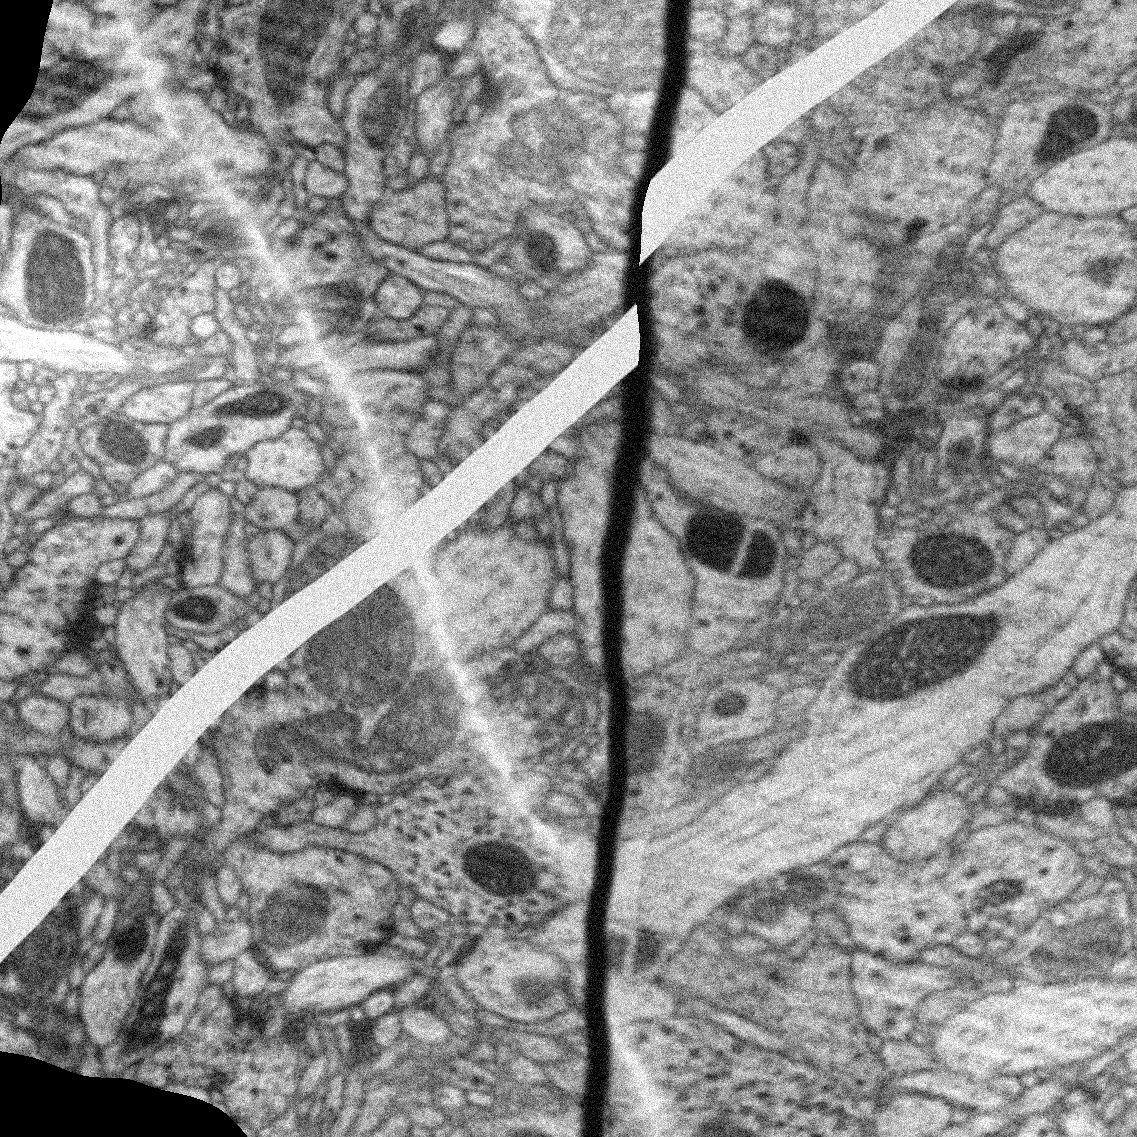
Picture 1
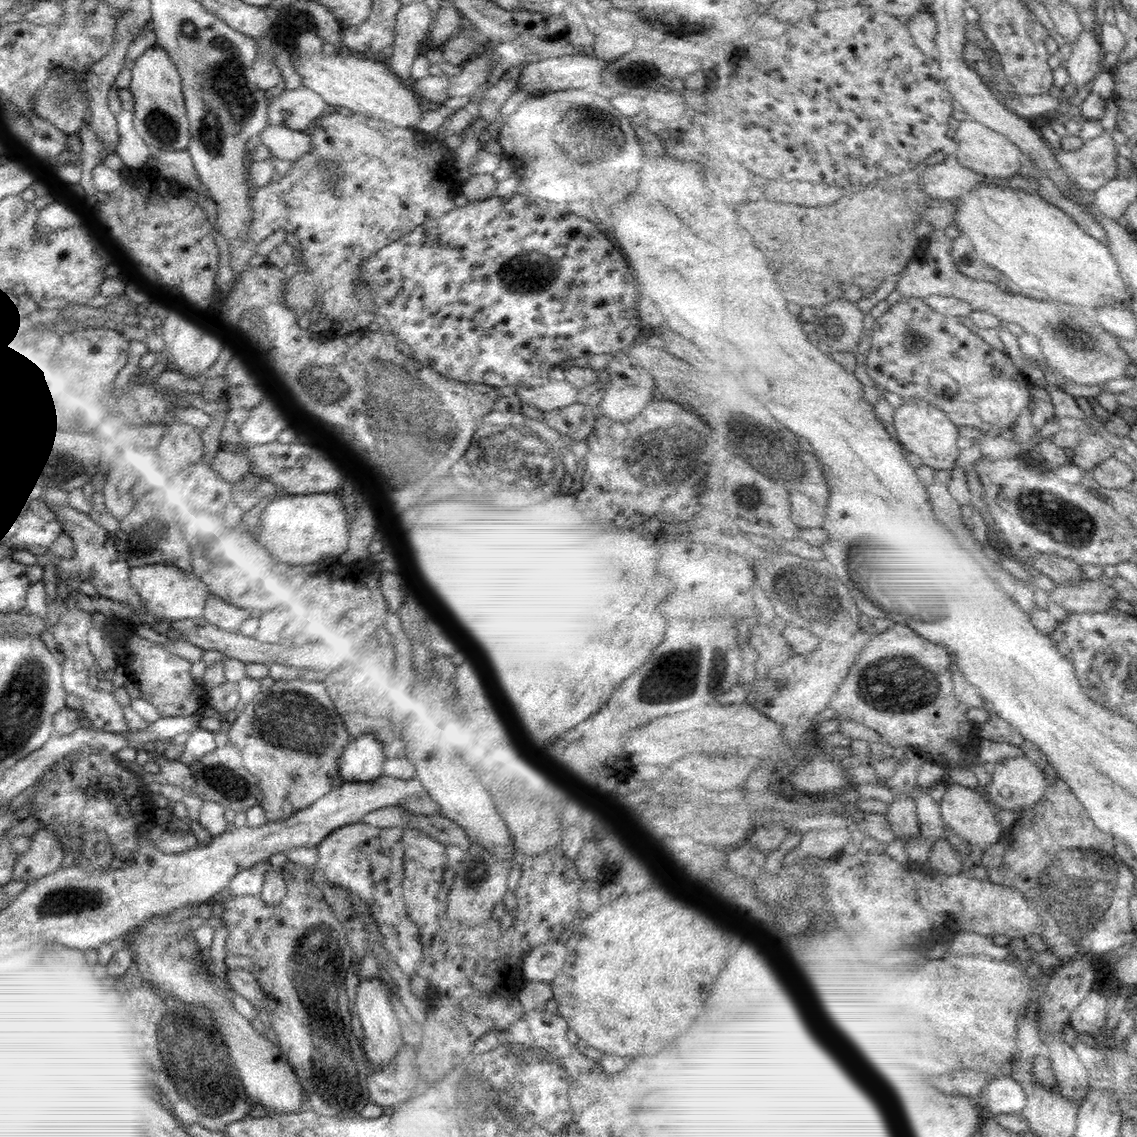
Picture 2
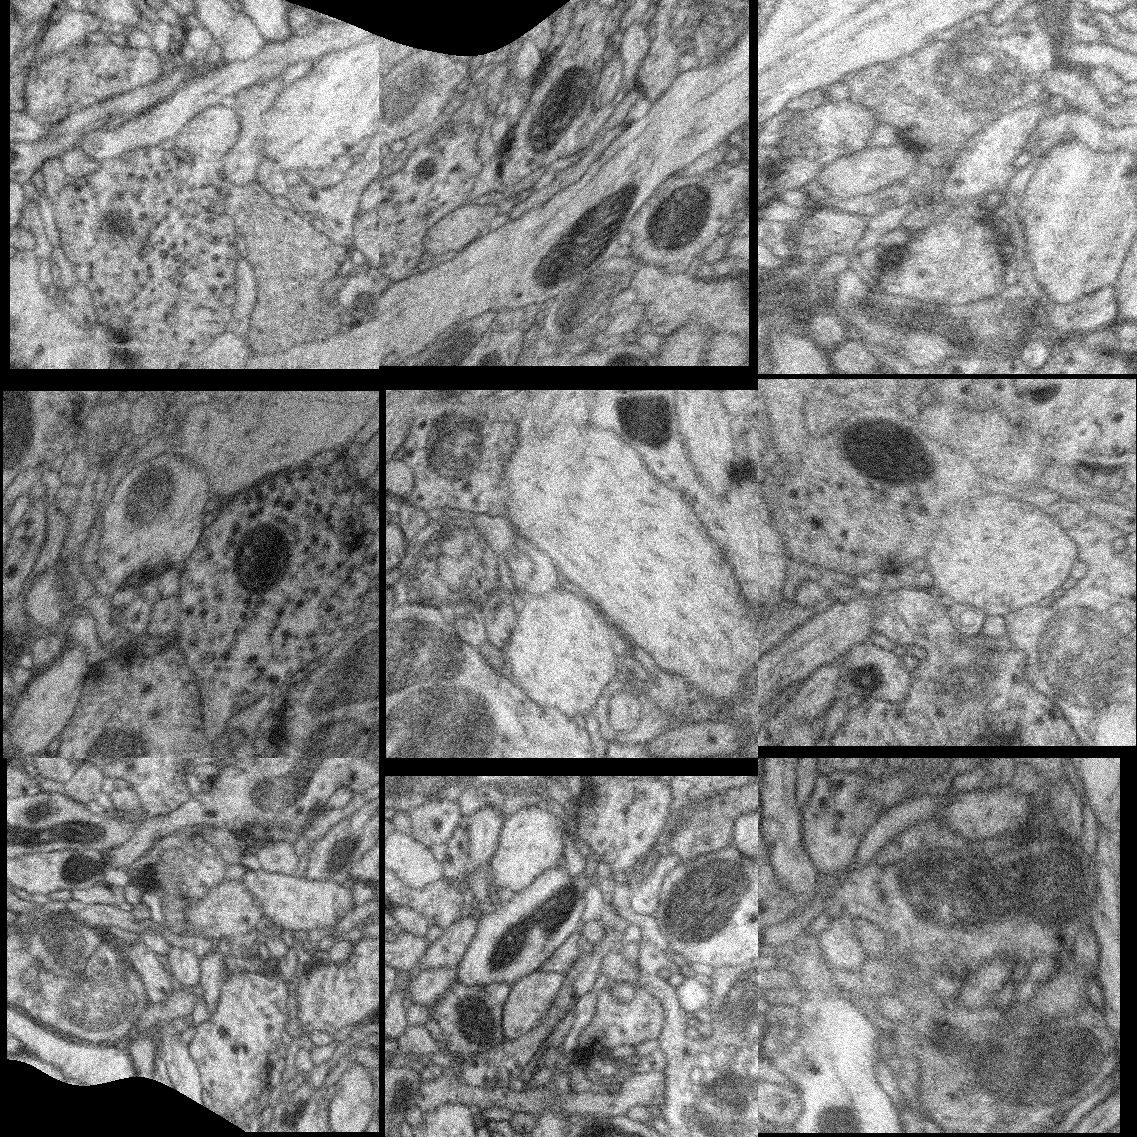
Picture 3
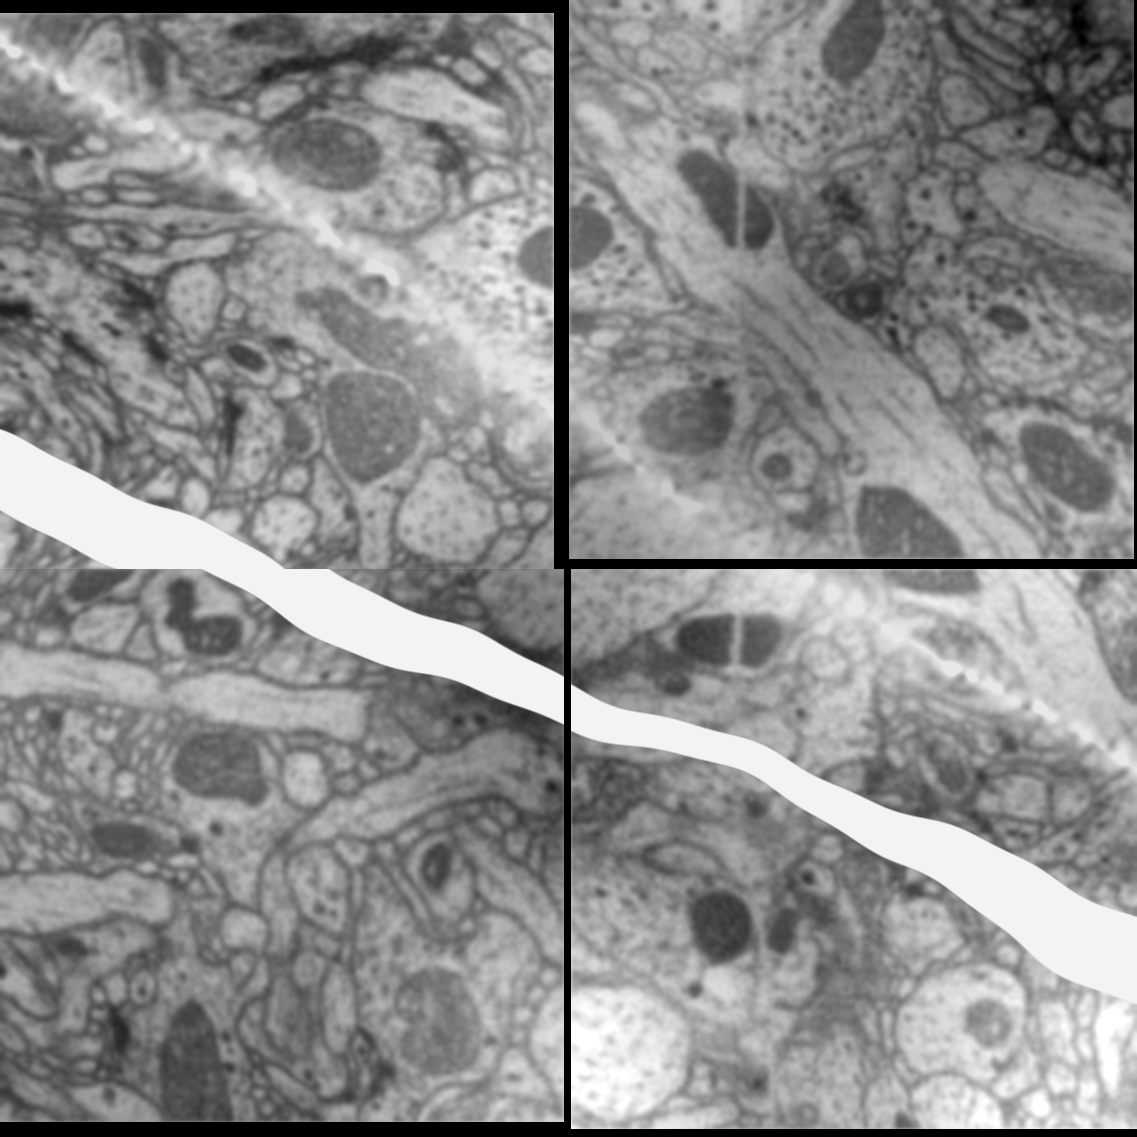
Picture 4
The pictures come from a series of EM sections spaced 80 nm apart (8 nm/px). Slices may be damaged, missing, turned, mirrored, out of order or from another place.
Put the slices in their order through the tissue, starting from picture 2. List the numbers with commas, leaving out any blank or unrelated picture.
2, 3, 1, 4

